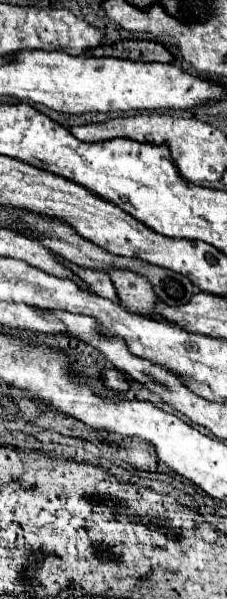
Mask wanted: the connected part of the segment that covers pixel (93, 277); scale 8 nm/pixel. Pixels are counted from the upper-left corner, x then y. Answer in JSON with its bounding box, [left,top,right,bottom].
[65,261,117,301]

